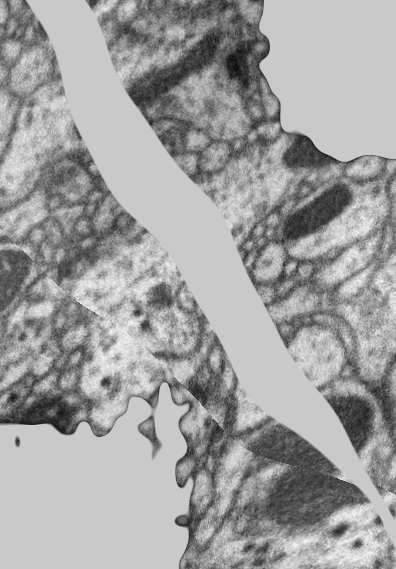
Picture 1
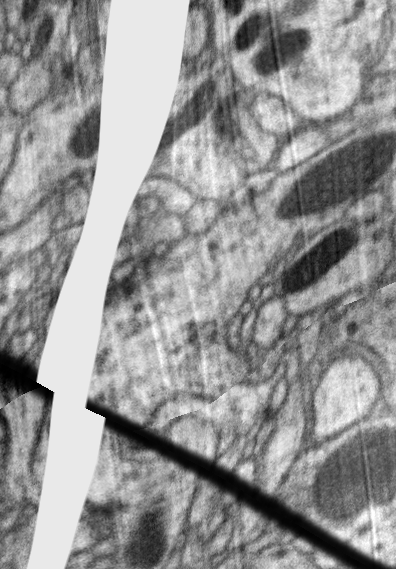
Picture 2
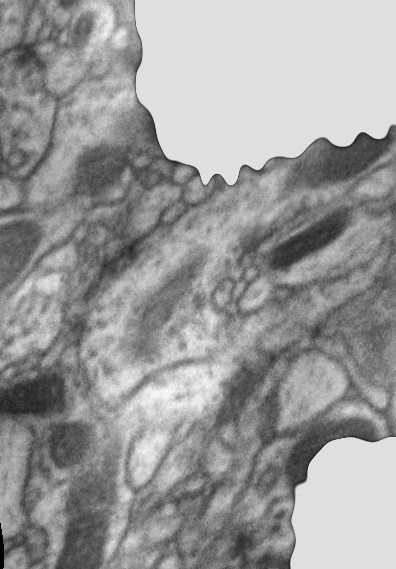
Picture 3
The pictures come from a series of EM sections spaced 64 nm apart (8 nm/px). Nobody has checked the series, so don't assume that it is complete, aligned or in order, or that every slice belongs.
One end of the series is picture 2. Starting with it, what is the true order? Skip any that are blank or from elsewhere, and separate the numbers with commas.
2, 1, 3

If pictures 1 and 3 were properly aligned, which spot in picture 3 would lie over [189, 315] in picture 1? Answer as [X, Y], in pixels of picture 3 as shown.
[223, 317]

